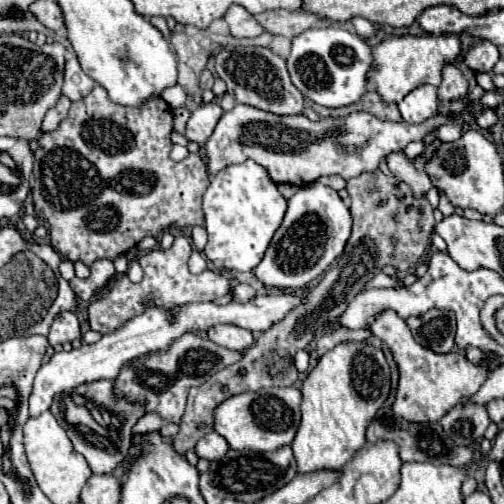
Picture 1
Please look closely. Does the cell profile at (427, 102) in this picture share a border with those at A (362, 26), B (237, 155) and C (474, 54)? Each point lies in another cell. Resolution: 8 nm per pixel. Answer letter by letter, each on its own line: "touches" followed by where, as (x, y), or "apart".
A: apart
B: touches (420, 122)
C: apart

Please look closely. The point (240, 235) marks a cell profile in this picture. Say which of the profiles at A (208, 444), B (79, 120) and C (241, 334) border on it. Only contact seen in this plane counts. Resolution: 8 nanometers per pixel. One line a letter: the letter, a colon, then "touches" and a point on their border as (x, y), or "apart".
A: apart
B: touches (201, 201)
C: apart

